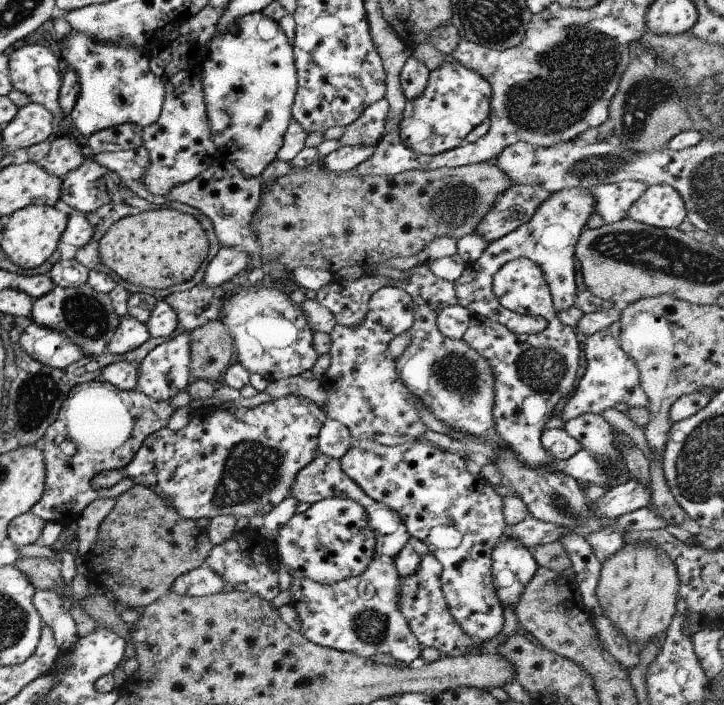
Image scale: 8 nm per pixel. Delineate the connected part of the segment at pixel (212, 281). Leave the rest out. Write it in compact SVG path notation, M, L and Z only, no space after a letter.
M220 246L215 256L207 263L201 283L205 284L205 288L215 288L219 284L225 284L227 278L233 278L235 273L247 267L247 264L249 264L249 254L245 254L241 248Z

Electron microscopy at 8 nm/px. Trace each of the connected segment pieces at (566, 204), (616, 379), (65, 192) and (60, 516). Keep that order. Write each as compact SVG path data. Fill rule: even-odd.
M563 188L551 193L547 200L543 200L537 206L533 216L525 224L521 224L505 236L489 242L479 258L464 265L461 276L453 281L457 305L463 306L471 315L483 316L491 322L502 324L515 334L532 335L541 332L548 323L545 318L515 313L499 304L491 288L493 273L497 272L505 262L515 260L517 257L531 260L541 270L543 280L547 282L554 312L567 310L574 304L576 295L575 268L573 267L574 246L593 212L595 213L593 198L587 188Z
M619 321L612 322L607 328L586 336L583 343L585 356L585 372L579 378L577 387L573 388L565 400L559 416L565 424L568 420L582 414L600 414L603 410L613 408L617 403L623 403L628 408L646 408L647 396L639 388L639 372L633 359L619 346Z
M85 157L75 170L63 176L60 200L86 215L116 199L119 179L115 172Z
M95 380L91 382L76 384L69 390L67 398L61 403L57 413L57 418L53 424L49 424L39 439L38 445L43 454L45 464L45 482L43 483L43 492L41 498L30 508L32 514L38 516L44 523L59 523L63 527L69 524L75 524L75 520L80 512L91 504L93 500L98 498L115 498L134 484L131 478L123 478L119 480L115 486L111 488L101 488L101 490L91 486L93 476L99 472L109 472L109 470L121 470L131 462L135 452L141 446L143 440L151 433L163 428L169 420L169 416L173 414L171 402L153 400L136 389L122 391L115 388L112 384L103 380ZM69 440L75 446L75 454L65 456L58 448L61 442Z

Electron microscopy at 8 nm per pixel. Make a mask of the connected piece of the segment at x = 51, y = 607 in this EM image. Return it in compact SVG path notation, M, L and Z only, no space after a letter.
M36 590L31 596L31 601L40 616L41 623L47 625L53 633L55 646L61 652L77 642L75 623L69 612L63 609L62 596L53 590Z

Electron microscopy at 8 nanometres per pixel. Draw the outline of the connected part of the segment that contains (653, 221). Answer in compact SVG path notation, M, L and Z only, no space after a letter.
M666 184L648 185L625 214L625 218L661 229L677 228L685 216L682 198Z

